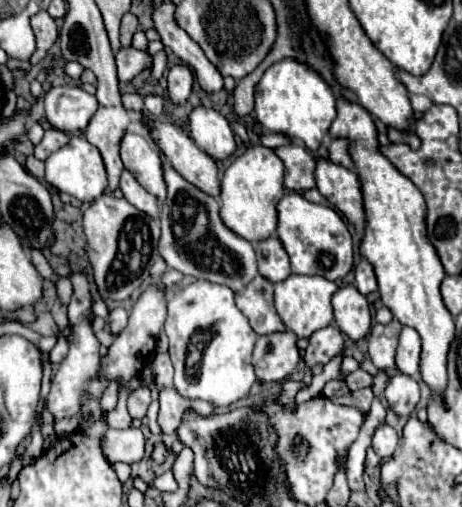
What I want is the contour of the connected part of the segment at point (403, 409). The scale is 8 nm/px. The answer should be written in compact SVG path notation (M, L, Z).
M398 372L390 378L384 396L398 416L410 416L410 412L416 408L420 400L420 388L416 378Z

